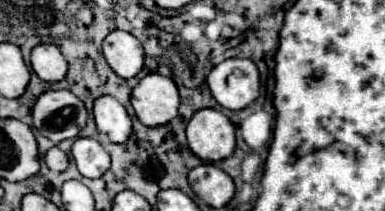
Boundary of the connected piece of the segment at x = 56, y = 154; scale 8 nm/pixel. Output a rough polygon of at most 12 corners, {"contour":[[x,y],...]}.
{"contour":[[51,147],[45,163],[51,171],[65,171],[67,155],[59,147]]}

